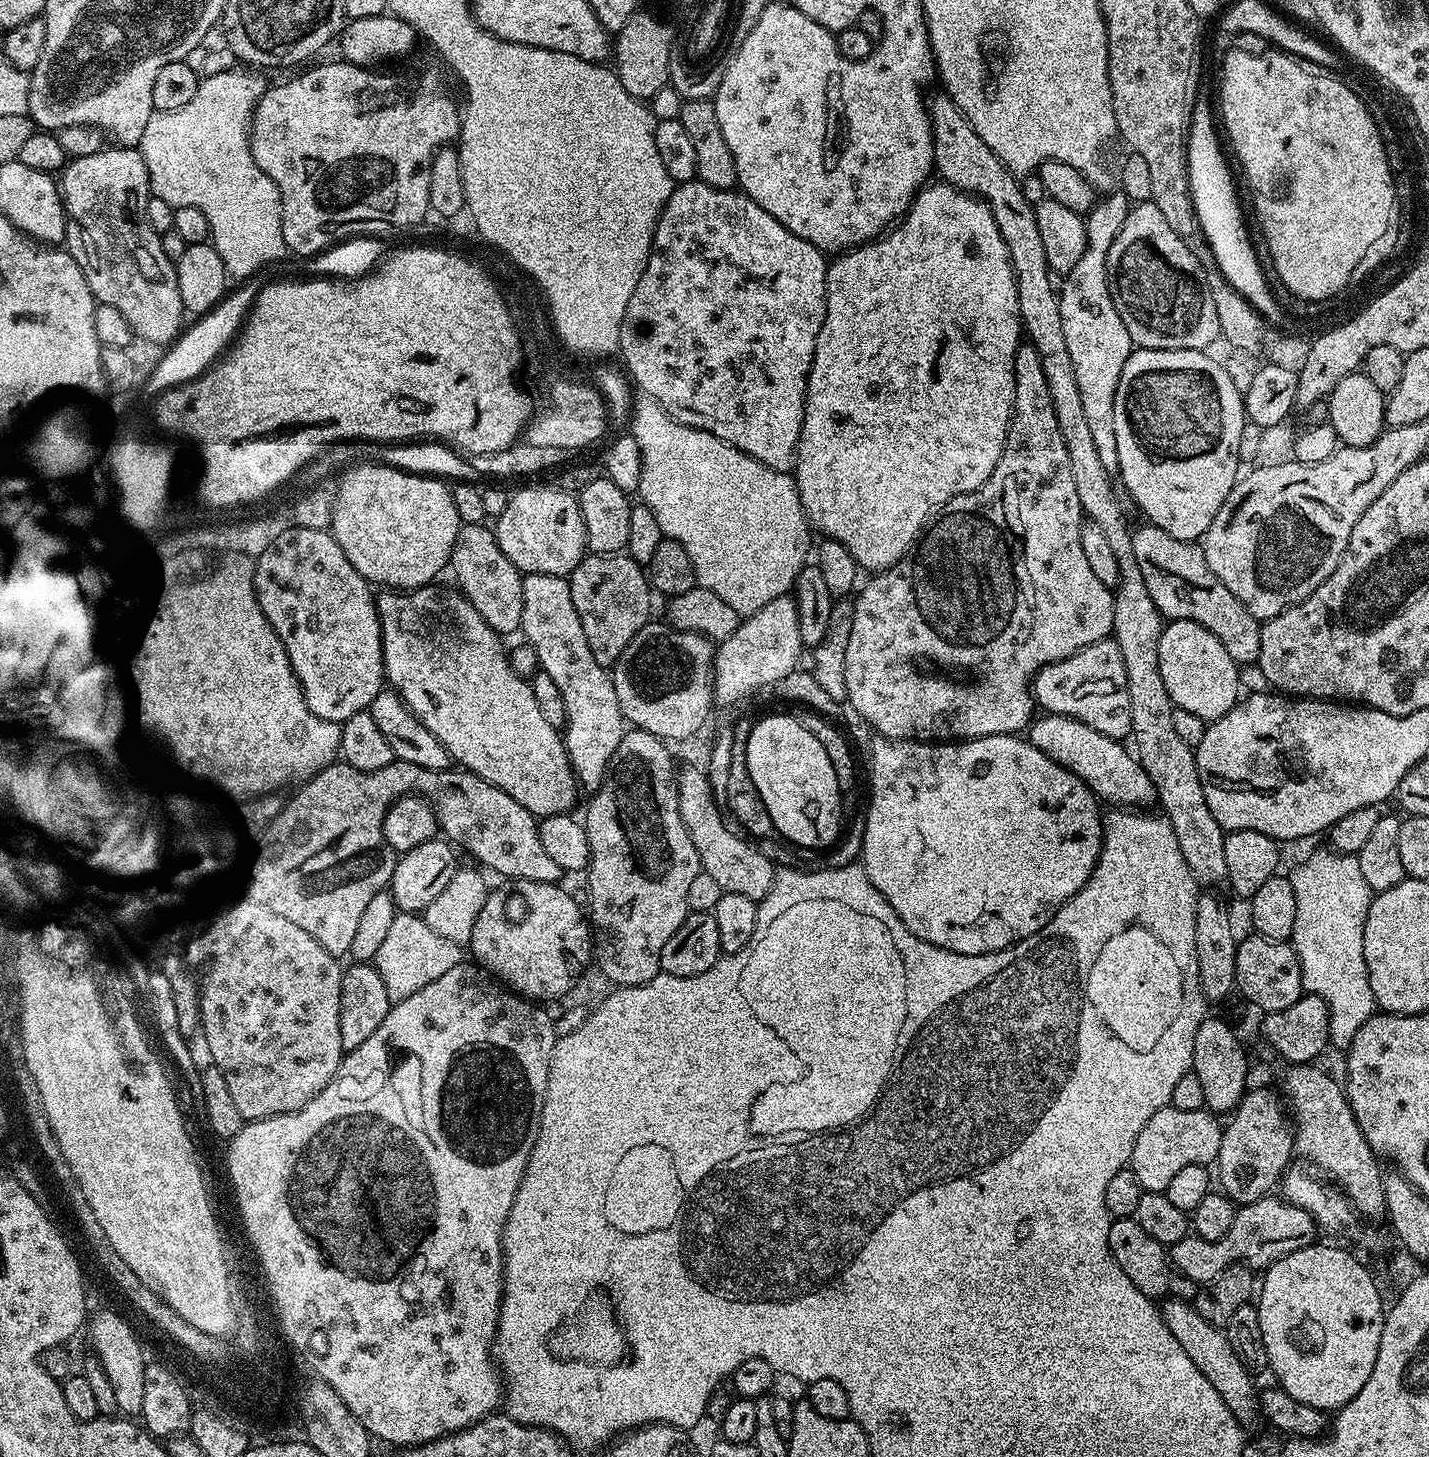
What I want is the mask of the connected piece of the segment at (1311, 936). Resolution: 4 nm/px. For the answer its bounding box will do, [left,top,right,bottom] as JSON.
[1290,851,1377,1050]

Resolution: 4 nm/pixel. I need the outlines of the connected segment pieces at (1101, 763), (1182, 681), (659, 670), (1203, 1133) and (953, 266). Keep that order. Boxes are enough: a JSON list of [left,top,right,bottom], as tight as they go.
[[1026,714,1157,810],[1158,620,1241,722],[610,622,714,742],[1130,1106,1221,1193],[794,182,1022,574]]

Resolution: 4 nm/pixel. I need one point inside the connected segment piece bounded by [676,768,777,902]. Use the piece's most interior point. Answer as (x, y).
(738, 868)

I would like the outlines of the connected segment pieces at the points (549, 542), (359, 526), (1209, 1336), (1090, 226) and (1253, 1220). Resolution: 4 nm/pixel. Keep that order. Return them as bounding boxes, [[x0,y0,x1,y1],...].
[[494,484,588,576],[330,463,462,590],[1159,1298,1258,1426],[1058,190,1134,474],[1170,1194,1318,1286]]

